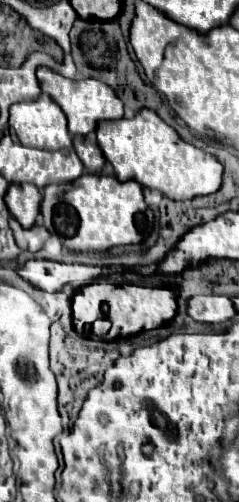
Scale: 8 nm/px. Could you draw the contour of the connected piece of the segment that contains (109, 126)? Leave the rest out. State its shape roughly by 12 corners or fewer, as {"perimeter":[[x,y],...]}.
{"perimeter":[[154,110],[96,128],[118,180],[212,194],[222,164]]}

